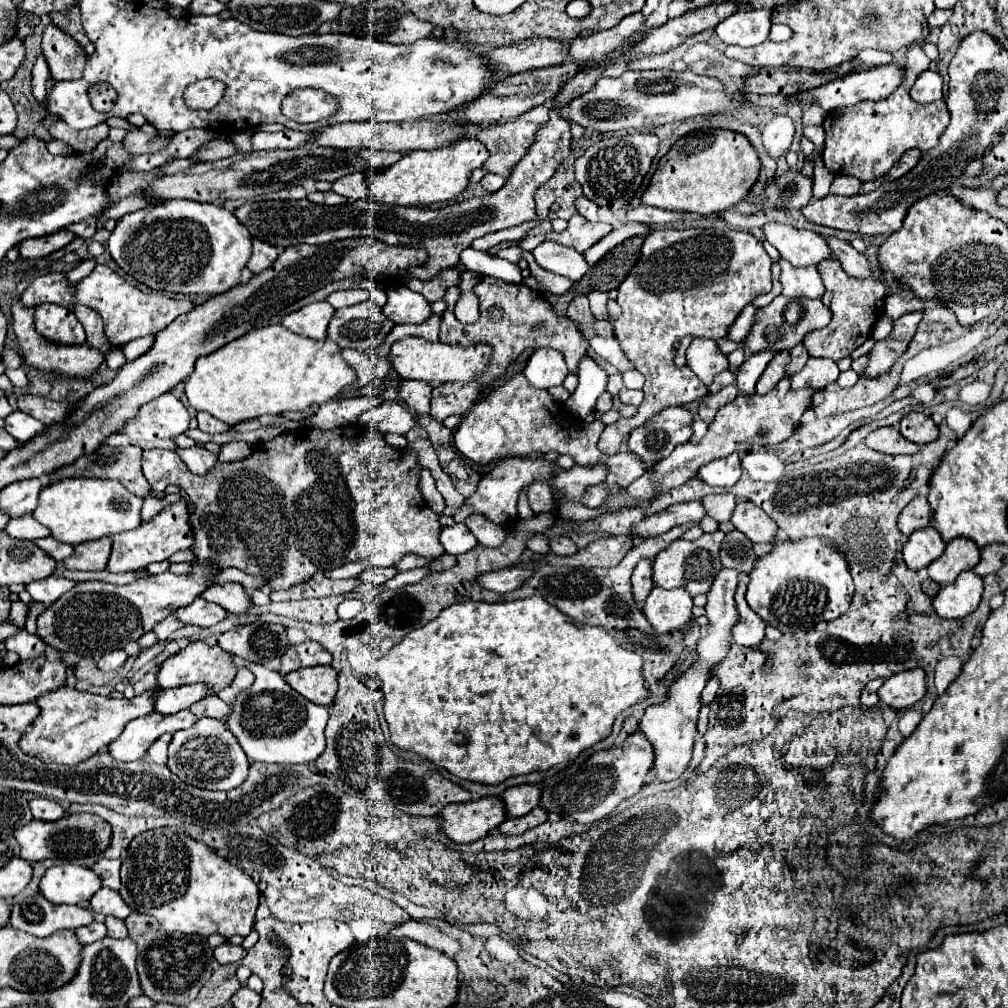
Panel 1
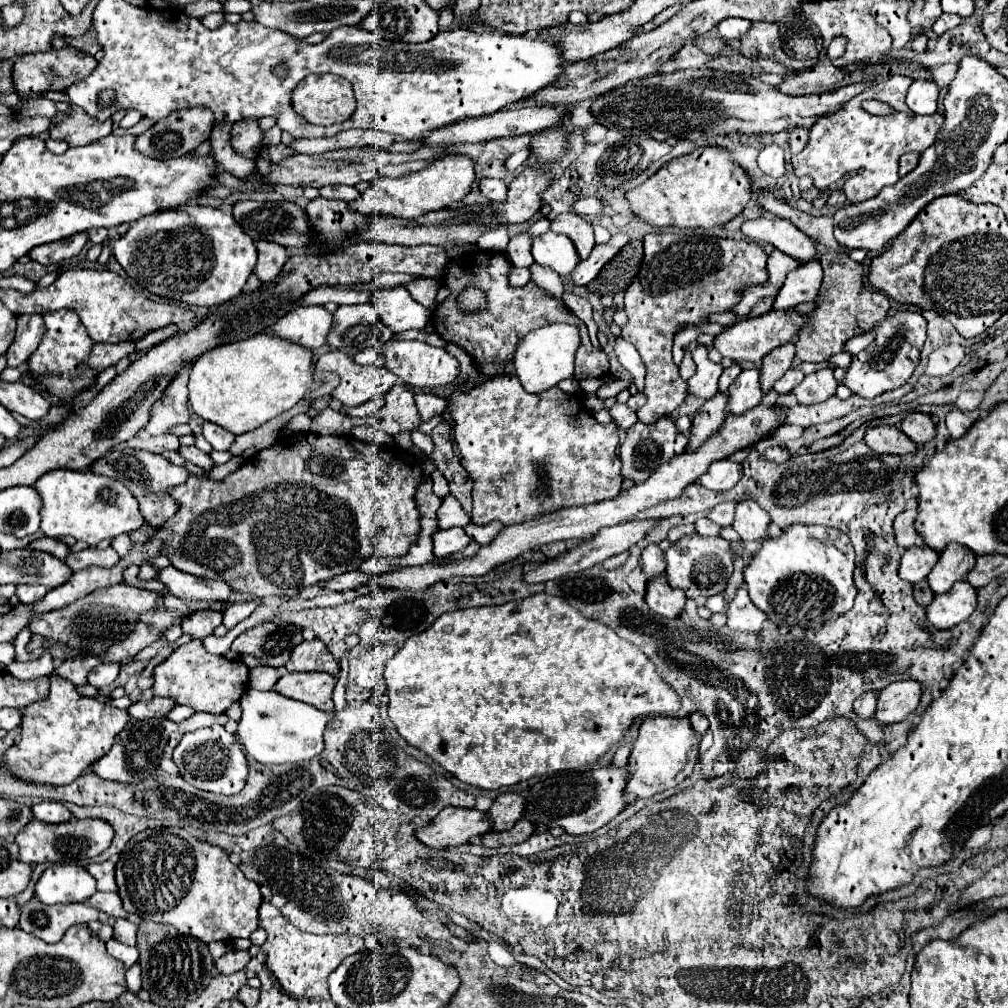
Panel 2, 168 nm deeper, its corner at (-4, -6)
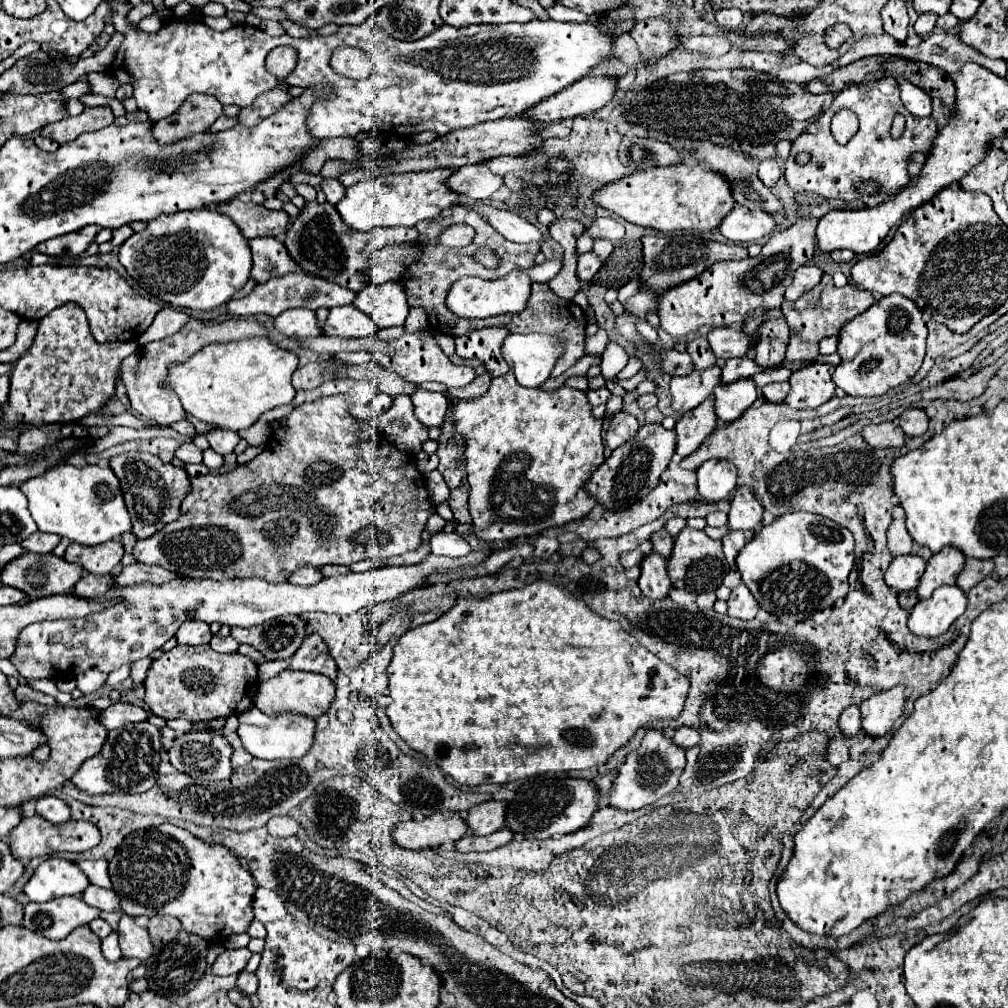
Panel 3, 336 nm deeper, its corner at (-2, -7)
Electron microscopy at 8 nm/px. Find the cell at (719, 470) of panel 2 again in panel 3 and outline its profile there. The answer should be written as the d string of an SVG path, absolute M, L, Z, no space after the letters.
M708 459L698 471L698 493L706 501L724 501L736 489L736 467L726 459Z

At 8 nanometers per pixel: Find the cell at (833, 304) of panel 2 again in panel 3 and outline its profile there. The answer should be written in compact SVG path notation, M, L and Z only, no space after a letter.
M824 273L822 281L812 291L804 293L798 301L784 301L780 307L790 325L790 343L786 349L786 359L788 361L816 361L816 357L820 355L818 353L820 339L838 335L846 319L860 315L872 303L874 303L874 295L870 291L858 289L854 283L848 283L844 287L834 287L832 277Z

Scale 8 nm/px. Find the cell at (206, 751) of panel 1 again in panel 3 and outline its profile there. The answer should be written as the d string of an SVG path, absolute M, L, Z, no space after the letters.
M190 731L172 741L170 763L196 779L220 781L232 773L232 747L222 733Z

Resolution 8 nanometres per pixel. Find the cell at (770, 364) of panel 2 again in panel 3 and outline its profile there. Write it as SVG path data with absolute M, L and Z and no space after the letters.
M784 317L764 321L758 327L756 363L760 363L762 367L778 367L784 361L788 339L790 339L790 329Z

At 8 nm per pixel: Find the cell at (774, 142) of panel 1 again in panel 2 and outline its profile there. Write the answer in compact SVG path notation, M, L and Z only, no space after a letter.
M768 144L760 154L758 154L758 166L764 174L772 178L784 176L784 150L778 144Z

